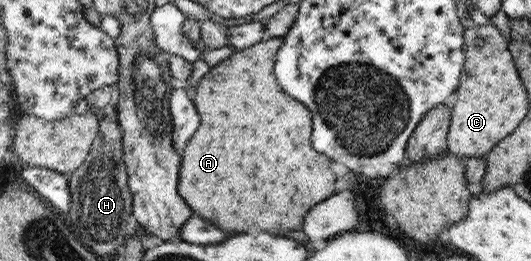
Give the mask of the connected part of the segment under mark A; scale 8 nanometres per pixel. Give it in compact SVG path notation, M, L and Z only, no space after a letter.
M272 38L269 40L262 39L256 45L244 48L243 50L235 50L229 56L227 60L215 65L210 69L199 83L197 89L197 96L195 97L195 104L200 109L200 115L202 115L202 127L200 131L196 133L196 137L192 139L192 143L188 145L186 153L184 153L184 167L182 167L181 173L181 194L188 201L188 195L190 195L190 205L192 209L214 221L220 229L224 231L248 231L252 225L256 225L258 229L266 231L266 233L274 233L276 236L286 236L292 231L302 230L302 221L306 217L306 213L320 201L324 201L328 195L330 195L330 189L334 185L334 175L330 171L330 159L326 155L320 155L312 149L312 143L310 143L310 135L312 135L312 117L310 117L310 111L296 99L288 97L286 93L282 93L284 89L280 82L277 80L275 64L277 59L277 52L280 51L280 47L283 44L283 38Z

